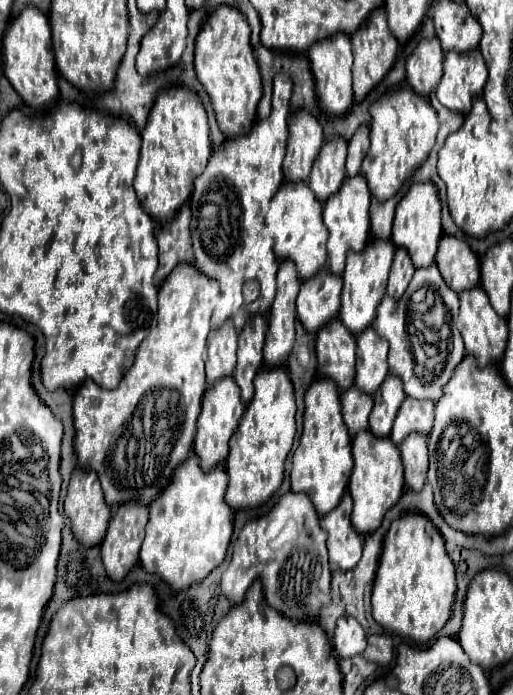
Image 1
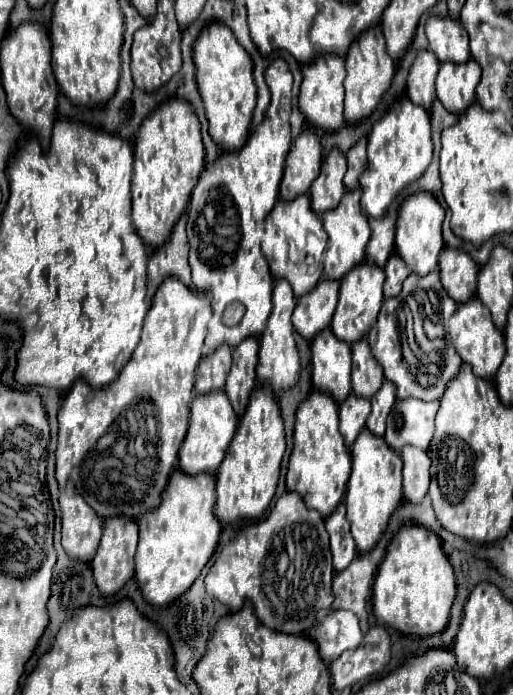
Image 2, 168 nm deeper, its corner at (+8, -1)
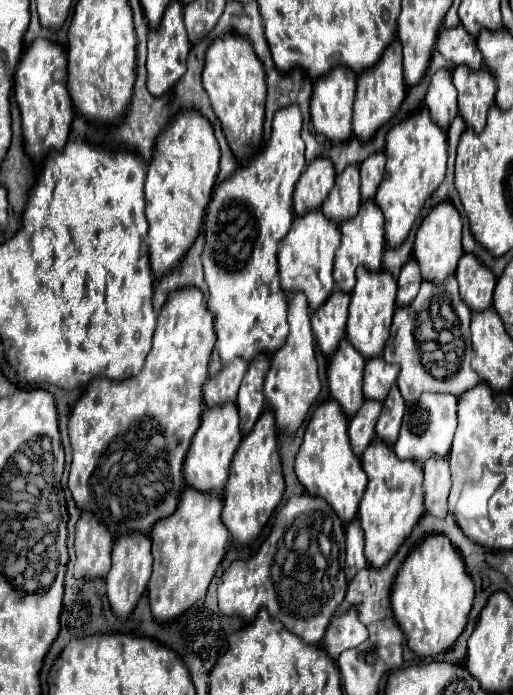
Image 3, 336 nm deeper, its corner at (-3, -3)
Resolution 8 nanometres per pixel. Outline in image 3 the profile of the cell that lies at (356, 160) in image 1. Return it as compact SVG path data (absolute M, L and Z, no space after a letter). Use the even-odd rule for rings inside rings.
M383 152L371 154L359 168L361 168L361 196L363 196L363 200L373 200L377 186L383 178L385 154Z

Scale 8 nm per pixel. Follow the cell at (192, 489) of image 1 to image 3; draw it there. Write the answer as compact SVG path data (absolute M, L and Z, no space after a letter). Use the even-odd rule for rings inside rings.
M187 488L179 500L179 508L169 516L159 520L159 524L155 524L153 532L151 532L151 542L153 542L153 574L149 580L149 604L151 604L151 612L153 618L157 622L169 622L179 618L187 608L191 608L197 600L203 600L203 596L207 594L207 588L227 552L227 544L229 544L229 532L225 528L225 524L221 522L221 508L223 502L219 498L219 494L203 494L203 492L195 492L193 488Z

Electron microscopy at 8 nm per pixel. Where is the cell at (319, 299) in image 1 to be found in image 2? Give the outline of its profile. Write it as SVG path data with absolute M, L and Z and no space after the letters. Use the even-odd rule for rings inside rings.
M320 280L316 284L316 290L312 290L312 294L304 294L304 298L298 298L296 310L292 314L294 330L302 338L312 340L320 330L330 326L336 302L338 302L338 282Z

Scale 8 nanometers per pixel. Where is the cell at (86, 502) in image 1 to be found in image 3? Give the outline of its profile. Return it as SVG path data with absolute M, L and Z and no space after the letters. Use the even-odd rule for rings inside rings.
M83 512L75 532L75 578L93 580L107 576L111 568L111 548L113 538L107 528L103 528L91 512Z

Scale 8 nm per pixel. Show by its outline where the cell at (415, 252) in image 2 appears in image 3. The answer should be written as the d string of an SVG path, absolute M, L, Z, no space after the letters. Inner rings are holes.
M443 202L439 206L435 206L421 222L419 230L417 230L417 238L415 238L415 246L413 246L413 254L421 266L421 274L423 280L435 282L435 284L443 284L443 280L447 280L449 276L455 274L457 262L463 256L463 248L461 248L461 230L463 230L463 222L461 216L457 212L457 208L451 202Z

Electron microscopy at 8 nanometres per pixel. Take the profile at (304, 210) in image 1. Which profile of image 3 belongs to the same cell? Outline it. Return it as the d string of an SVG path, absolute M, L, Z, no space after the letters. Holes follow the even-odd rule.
M309 212L307 216L297 216L289 234L283 238L279 246L279 278L281 288L287 294L303 292L307 296L311 312L325 304L327 296L333 292L333 258L341 244L341 232L339 226L331 220L327 220L321 212Z

